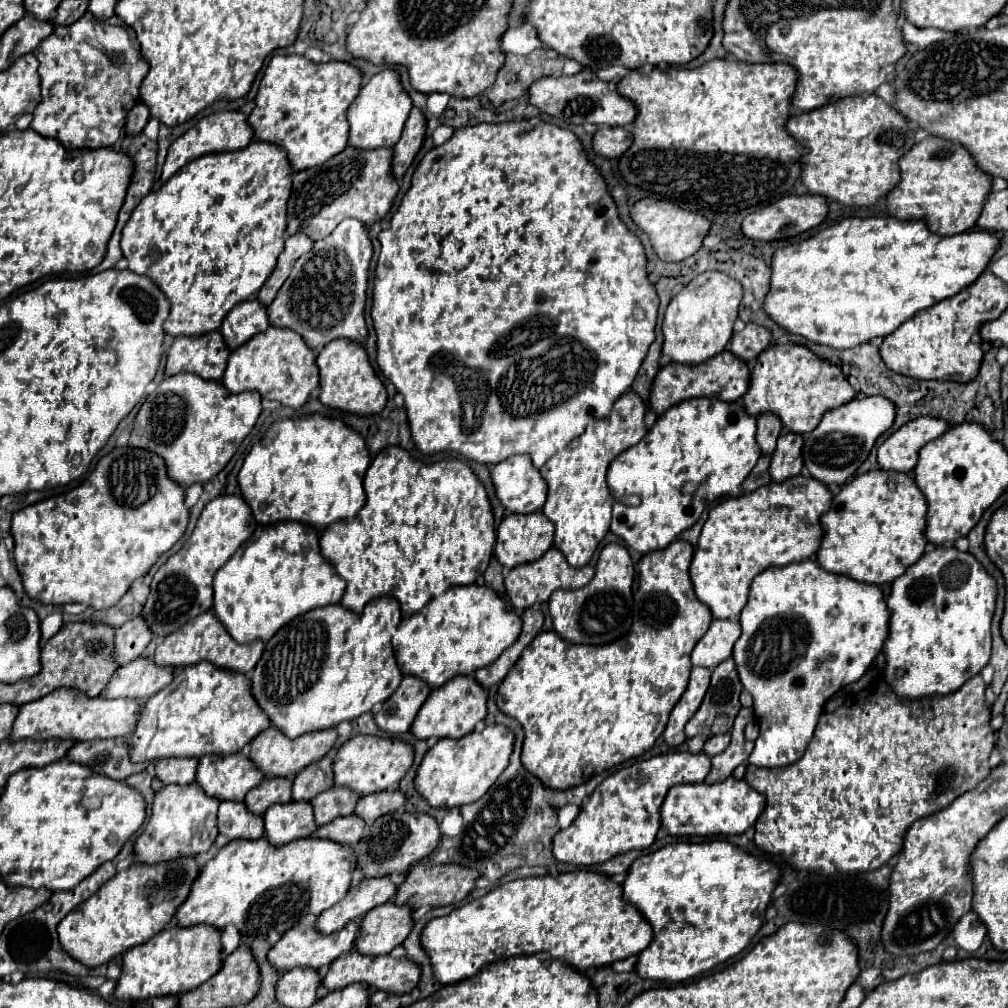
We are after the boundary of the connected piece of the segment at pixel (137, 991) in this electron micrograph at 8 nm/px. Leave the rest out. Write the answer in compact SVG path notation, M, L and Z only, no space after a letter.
M197 924L189 928L173 926L159 932L149 942L131 948L123 954L121 976L115 986L115 998L127 1004L159 998L159 996L177 996L189 990L195 990L207 982L221 968L221 944L219 930L213 930L207 924Z

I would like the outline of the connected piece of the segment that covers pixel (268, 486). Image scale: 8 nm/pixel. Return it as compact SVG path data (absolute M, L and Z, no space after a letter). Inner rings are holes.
M309 414L277 420L265 436L253 444L237 476L243 500L261 526L297 520L315 530L357 516L365 504L363 476L369 468L365 440L339 420Z

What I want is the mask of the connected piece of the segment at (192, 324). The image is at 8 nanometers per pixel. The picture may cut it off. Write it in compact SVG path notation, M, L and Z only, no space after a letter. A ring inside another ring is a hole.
M253 140L243 150L223 152L223 154L209 154L209 156L201 156L201 158L189 162L169 182L165 182L157 192L149 192L137 204L137 208L133 210L131 218L127 220L127 224L123 228L121 250L123 250L125 260L129 262L127 268L131 272L135 272L135 274L143 274L143 276L151 274L151 280L167 296L167 300L171 304L171 314L169 314L169 320L165 324L167 334L171 334L171 336L181 336L181 334L183 336L203 336L203 334L209 334L209 332L213 332L213 330L217 330L221 326L221 320L225 318L225 314L233 306L257 296L259 288L263 286L263 282L273 272L273 268L277 264L277 256L281 254L283 244L285 244L285 202L289 198L289 190L291 190L291 174L289 174L289 166L285 166L285 154L281 154L281 150L277 150L277 146L265 146L265 142Z

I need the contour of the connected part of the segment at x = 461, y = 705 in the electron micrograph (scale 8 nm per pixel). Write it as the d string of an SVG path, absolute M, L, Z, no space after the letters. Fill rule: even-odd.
M453 678L441 690L433 690L425 704L421 706L417 718L411 724L411 734L417 740L429 738L463 738L465 734L473 732L473 728L485 718L487 714L487 692L473 682L473 678Z

